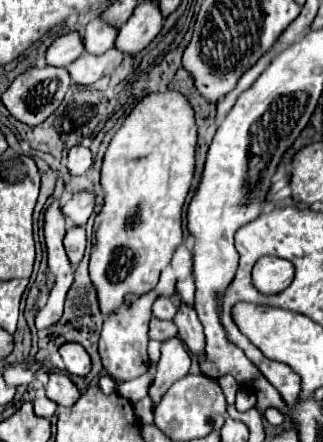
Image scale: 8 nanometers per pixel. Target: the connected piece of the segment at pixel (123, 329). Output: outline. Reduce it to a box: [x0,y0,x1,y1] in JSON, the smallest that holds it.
[100,266,176,380]

